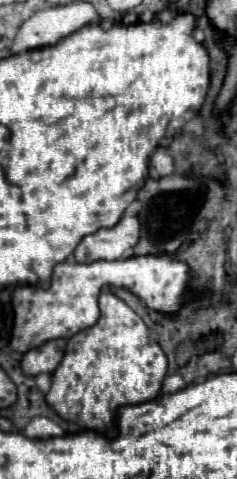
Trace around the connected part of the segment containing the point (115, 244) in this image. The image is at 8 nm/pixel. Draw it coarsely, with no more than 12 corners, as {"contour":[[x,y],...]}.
{"contour":[[139,217],[87,235],[75,259],[115,261],[139,241]]}

